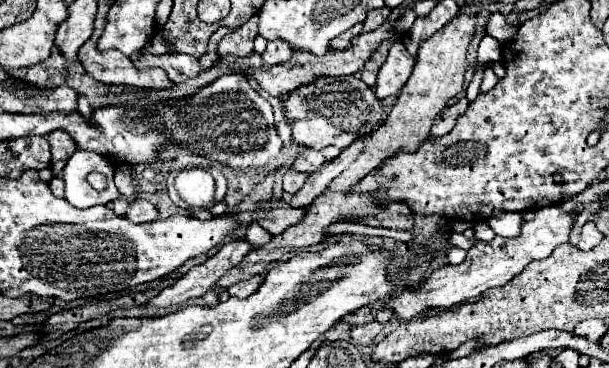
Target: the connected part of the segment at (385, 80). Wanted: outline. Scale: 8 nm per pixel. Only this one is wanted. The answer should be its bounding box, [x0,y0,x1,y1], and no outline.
[375,40,415,100]

